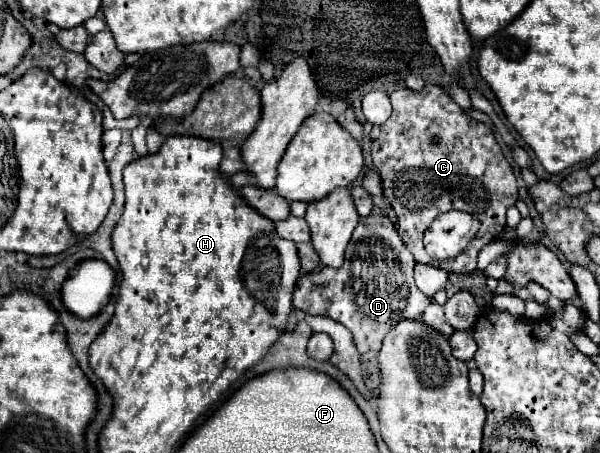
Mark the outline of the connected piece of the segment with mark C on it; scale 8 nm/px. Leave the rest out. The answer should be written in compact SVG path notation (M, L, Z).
M426 85L422 91L398 89L390 93L390 103L392 103L392 115L388 117L388 121L380 125L380 137L372 141L372 161L380 173L380 179L384 185L384 197L394 209L398 235L404 241L406 249L416 257L416 261L432 265L434 261L424 251L424 245L422 245L422 237L428 225L440 213L446 213L450 209L472 213L482 223L480 233L484 233L484 239L474 237L472 243L466 247L464 255L452 259L448 265L442 265L442 263L438 265L438 267L444 267L448 273L472 273L476 269L478 251L484 245L488 245L506 227L506 209L512 207L518 199L516 175L512 173L512 167L506 161L504 151L494 139L490 127L470 119L464 113L464 109L458 107L440 87Z

